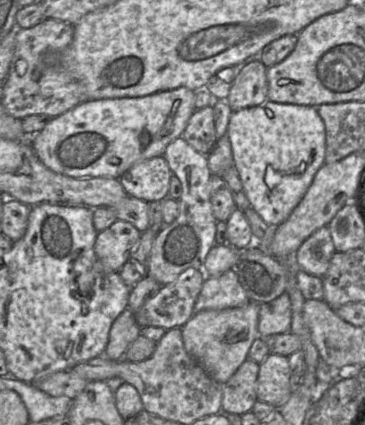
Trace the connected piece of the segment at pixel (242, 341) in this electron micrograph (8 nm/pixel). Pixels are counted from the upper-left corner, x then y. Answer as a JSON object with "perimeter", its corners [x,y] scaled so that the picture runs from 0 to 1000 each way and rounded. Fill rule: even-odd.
{"perimeter":[[[682,711],[663,722],[537,734],[496,769],[510,828],[592,899],[616,904],[679,845],[690,807],[712,791],[707,776],[712,715]]]}

